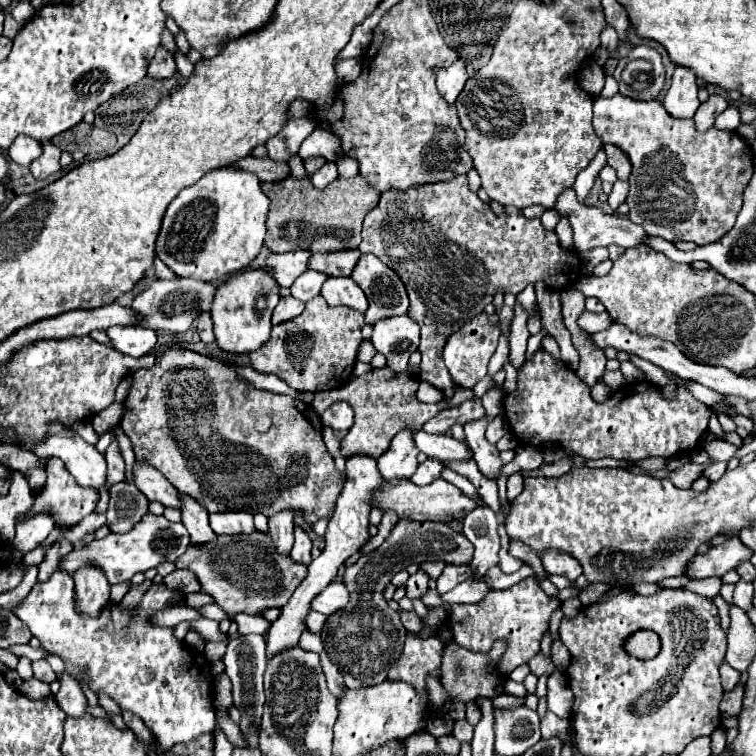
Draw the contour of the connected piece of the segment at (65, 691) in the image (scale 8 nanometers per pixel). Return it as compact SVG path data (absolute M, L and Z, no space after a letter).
M63 673L59 677L59 683L61 683L61 689L57 693L57 703L65 709L69 717L83 717L87 713L87 697L79 681Z

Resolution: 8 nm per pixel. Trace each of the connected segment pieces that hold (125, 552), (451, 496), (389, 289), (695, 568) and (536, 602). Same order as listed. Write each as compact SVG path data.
M145 513L129 533L111 533L101 541L95 539L83 545L81 549L75 549L65 557L65 561L61 561L61 567L73 573L73 569L77 569L77 565L81 565L85 557L89 557L89 561L97 561L97 565L105 569L109 583L121 583L121 581L129 581L137 571L147 571L163 561L175 561L179 555L185 553L189 543L191 539L183 523L171 523L163 515Z
M437 479L429 485L415 485L411 481L393 481L381 487L381 493L373 499L373 505L381 509L393 509L401 519L413 519L413 521L441 521L441 523L451 523L451 521L463 521L467 513L471 513L475 507L479 507L477 499L465 495L459 487L445 479Z
M361 255L351 277L365 291L369 299L369 309L365 311L365 321L373 325L383 317L391 317L397 313L405 313L409 309L409 299L403 281L383 265L383 261L375 255Z
M737 535L729 537L725 543L711 547L705 555L693 557L687 569L687 577L705 579L705 577L723 577L729 569L737 569L741 563L753 557L753 549L749 549Z
M527 577L527 579L511 585L509 589L489 591L479 603L473 603L473 605L453 603L447 631L449 631L453 643L457 643L473 653L483 651L487 655L497 641L503 641L505 653L491 667L497 675L507 677L515 667L519 667L521 663L527 663L541 651L541 647L539 647L541 639L547 633L549 619L559 605L561 605L559 599L543 593L537 577Z

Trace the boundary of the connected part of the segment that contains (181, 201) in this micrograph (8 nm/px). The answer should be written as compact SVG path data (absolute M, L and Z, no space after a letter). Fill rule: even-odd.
M219 167L205 173L195 185L185 187L167 207L157 237L157 257L177 277L221 281L245 269L263 247L269 197L261 191L255 173L237 167Z

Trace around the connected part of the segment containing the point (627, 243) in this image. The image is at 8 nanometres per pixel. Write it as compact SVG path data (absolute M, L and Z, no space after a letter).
M565 189L565 193L561 193L555 209L561 213L561 215L569 215L569 221L571 221L571 227L573 227L573 247L577 253L589 253L591 249L595 247L609 247L609 245L621 245L621 247L637 247L643 243L643 229L641 225L635 225L633 221L629 221L627 217L619 217L617 213L613 215L607 215L603 213L601 209L593 209L593 207L587 207L583 203L579 203L575 199L575 191L573 189Z

